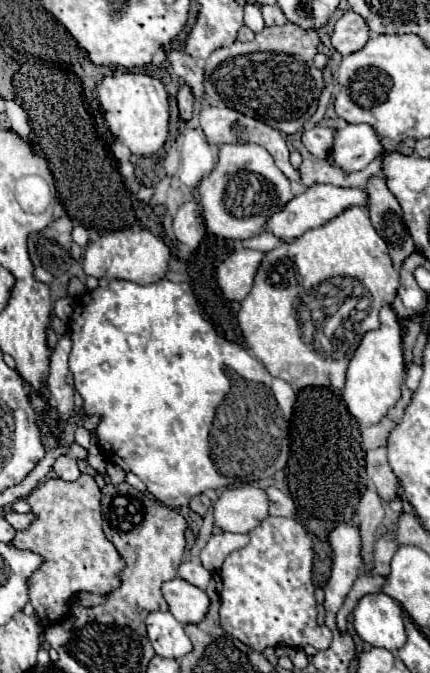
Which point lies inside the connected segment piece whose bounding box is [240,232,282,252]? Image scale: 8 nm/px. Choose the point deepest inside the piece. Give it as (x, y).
(263, 242)

